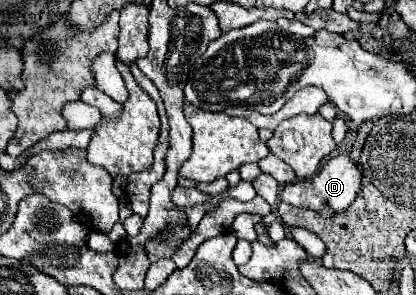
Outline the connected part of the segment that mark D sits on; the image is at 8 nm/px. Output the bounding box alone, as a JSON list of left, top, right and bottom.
[282,154,362,218]

